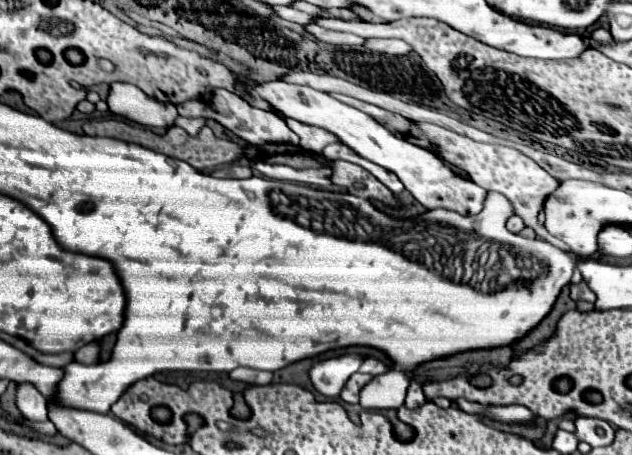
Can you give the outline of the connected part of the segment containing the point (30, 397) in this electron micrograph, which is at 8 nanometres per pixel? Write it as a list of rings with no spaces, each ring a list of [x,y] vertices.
[[[28,382],[16,386],[16,406],[24,418],[46,418],[48,414],[46,398],[38,392],[34,384]]]

